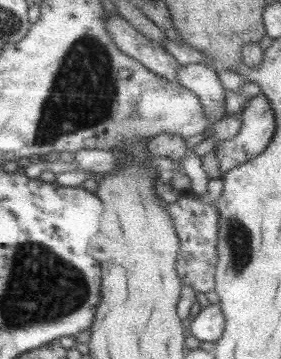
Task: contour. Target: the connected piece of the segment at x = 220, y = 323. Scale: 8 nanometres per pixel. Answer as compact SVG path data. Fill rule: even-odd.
M210 303L202 308L190 322L190 333L200 342L212 343L220 339L224 329L225 319L221 307Z

